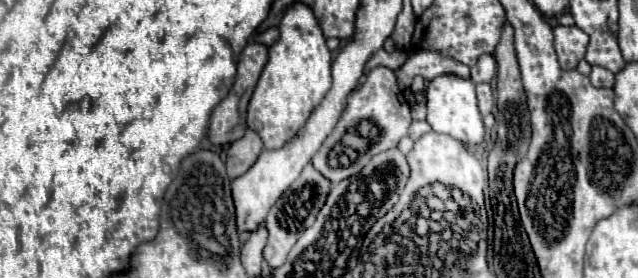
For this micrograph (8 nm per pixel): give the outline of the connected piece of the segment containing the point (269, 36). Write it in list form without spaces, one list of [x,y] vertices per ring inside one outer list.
[[[277,27],[269,28],[262,33],[255,32],[254,34],[254,39],[267,47],[272,46],[277,41],[278,38],[279,30]]]

